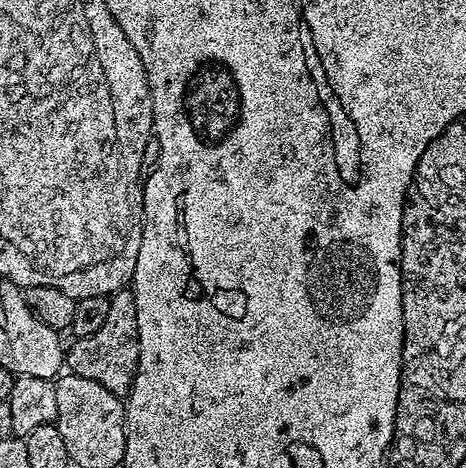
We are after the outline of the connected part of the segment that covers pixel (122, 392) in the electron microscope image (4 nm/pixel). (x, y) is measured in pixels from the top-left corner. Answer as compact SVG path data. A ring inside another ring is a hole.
M130 288L110 294L109 316L94 335L74 338L65 353L65 365L81 379L101 383L105 391L113 391L119 398L126 398L137 371L139 340L137 339L137 307L135 294Z

